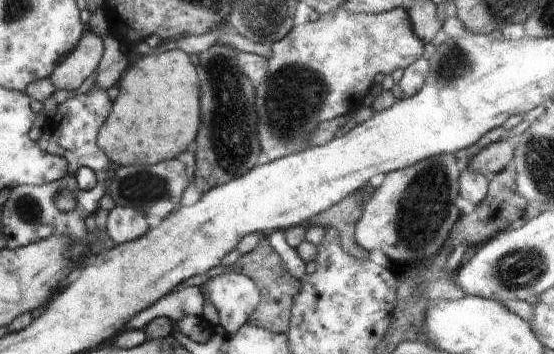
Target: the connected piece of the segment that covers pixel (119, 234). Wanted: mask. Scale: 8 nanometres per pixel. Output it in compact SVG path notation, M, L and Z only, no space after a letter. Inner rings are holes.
M115 207L109 211L104 228L107 236L118 245L141 238L149 230L149 224L139 210Z

